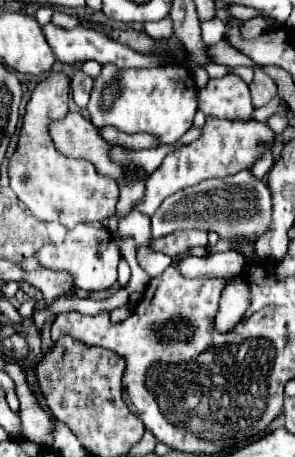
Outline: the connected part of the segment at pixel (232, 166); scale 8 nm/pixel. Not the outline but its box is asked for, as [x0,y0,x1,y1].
[137,116,275,216]

